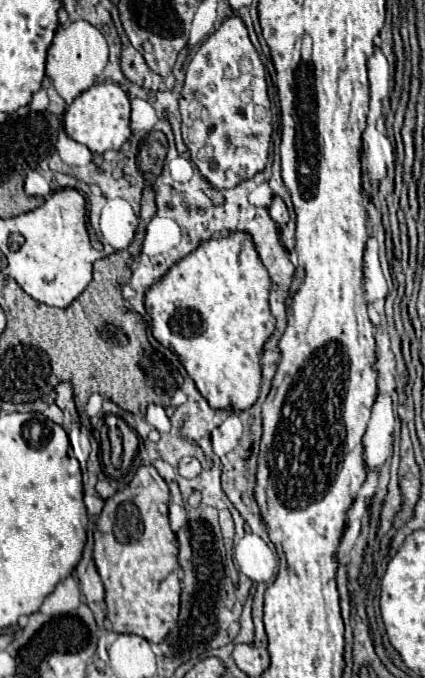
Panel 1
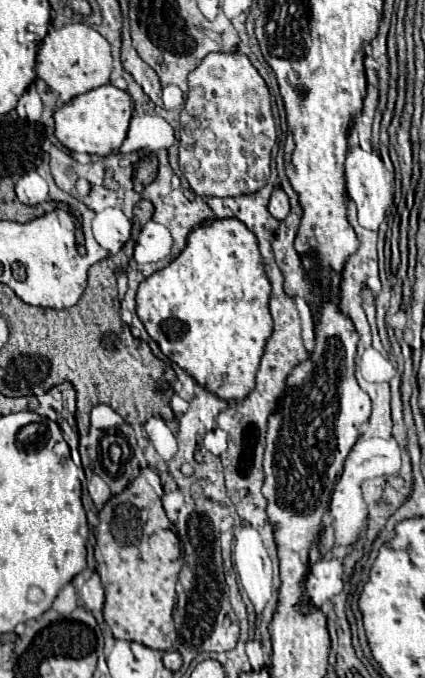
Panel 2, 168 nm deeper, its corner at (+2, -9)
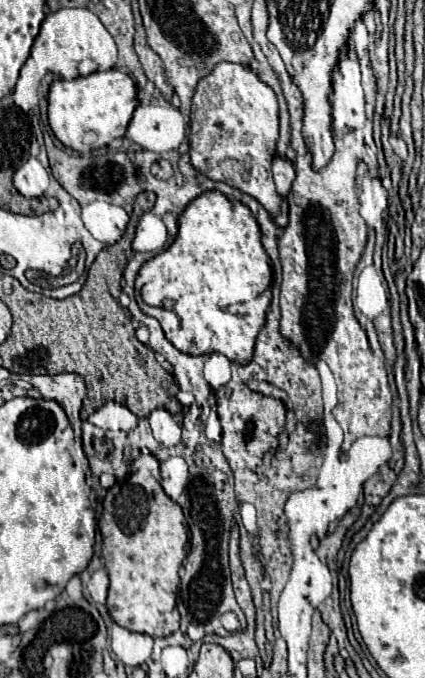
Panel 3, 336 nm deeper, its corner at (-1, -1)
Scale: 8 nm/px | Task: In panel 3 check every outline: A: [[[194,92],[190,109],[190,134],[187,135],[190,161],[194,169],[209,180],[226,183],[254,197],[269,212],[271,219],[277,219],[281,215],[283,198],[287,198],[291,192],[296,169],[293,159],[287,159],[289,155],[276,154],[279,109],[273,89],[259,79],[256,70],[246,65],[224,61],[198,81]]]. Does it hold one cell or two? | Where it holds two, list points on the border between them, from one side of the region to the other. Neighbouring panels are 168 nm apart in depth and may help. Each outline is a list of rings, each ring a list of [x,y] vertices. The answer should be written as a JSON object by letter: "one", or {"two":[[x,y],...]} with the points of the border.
{"A":{"two":[[276,154],[272,157],[271,178],[276,190],[283,197]]}}

